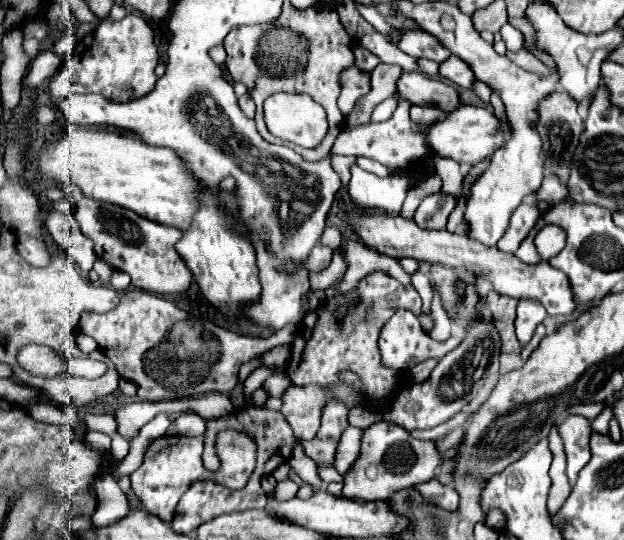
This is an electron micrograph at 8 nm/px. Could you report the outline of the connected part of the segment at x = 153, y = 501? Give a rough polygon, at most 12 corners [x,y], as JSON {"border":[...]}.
{"border":[[205,433],[161,437],[131,473],[151,515],[171,523],[191,483],[213,481]]}

